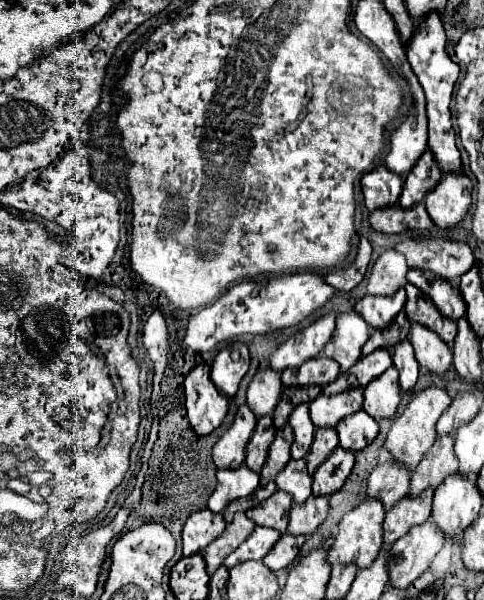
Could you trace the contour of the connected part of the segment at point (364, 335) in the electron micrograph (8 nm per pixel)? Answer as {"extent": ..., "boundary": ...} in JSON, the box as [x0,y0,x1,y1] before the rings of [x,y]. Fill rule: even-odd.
{"extent":[323,312,369,370],"boundary":[[[345,312],[337,316],[337,328],[335,336],[331,338],[331,344],[323,350],[327,358],[333,358],[341,370],[355,366],[361,358],[361,348],[369,340],[369,328],[363,324],[363,318],[355,312]]]}

